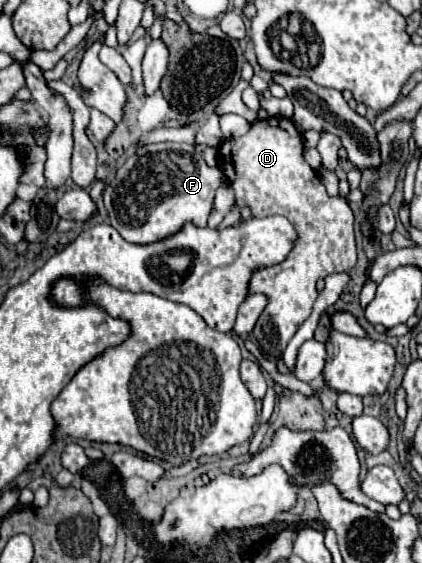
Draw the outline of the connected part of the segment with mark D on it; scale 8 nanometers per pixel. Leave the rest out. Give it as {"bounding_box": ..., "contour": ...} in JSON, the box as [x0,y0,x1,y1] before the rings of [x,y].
{"bounding_box":[219,118,357,358],"contour":[[[269,118],[269,120],[255,120],[253,126],[245,136],[239,136],[235,140],[225,140],[219,146],[219,166],[227,176],[227,182],[235,190],[235,206],[239,208],[249,208],[253,218],[263,218],[263,216],[273,216],[281,214],[285,216],[297,230],[297,240],[293,244],[291,254],[273,266],[259,268],[253,272],[249,280],[249,292],[261,292],[267,296],[267,306],[261,312],[253,334],[261,346],[263,352],[271,354],[277,358],[287,342],[293,338],[297,328],[309,318],[311,308],[317,298],[315,282],[319,278],[325,278],[335,272],[349,272],[357,264],[357,254],[355,254],[355,232],[353,232],[353,212],[347,204],[345,198],[331,198],[325,192],[325,186],[321,184],[317,172],[305,162],[303,158],[303,140],[297,128],[293,126],[291,120],[287,118]]]}

